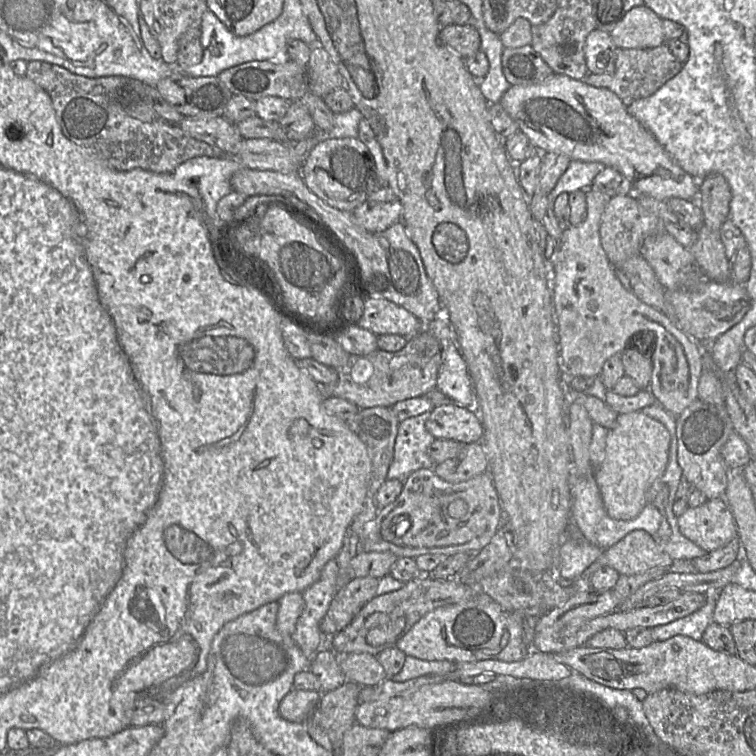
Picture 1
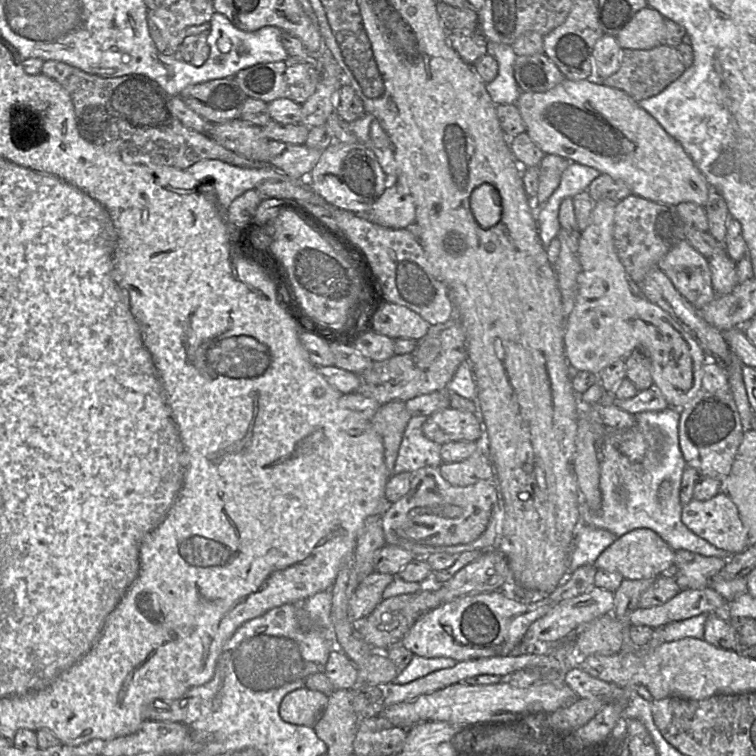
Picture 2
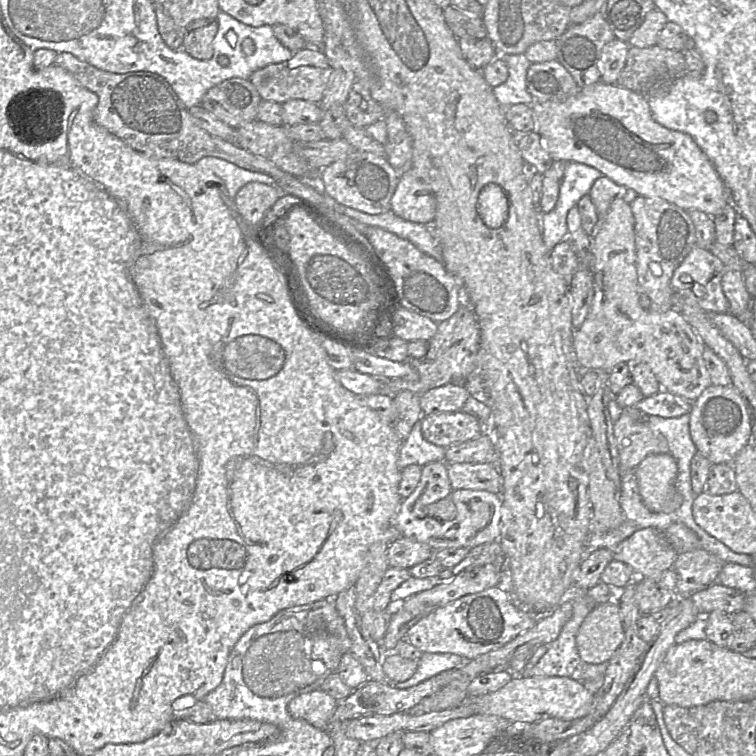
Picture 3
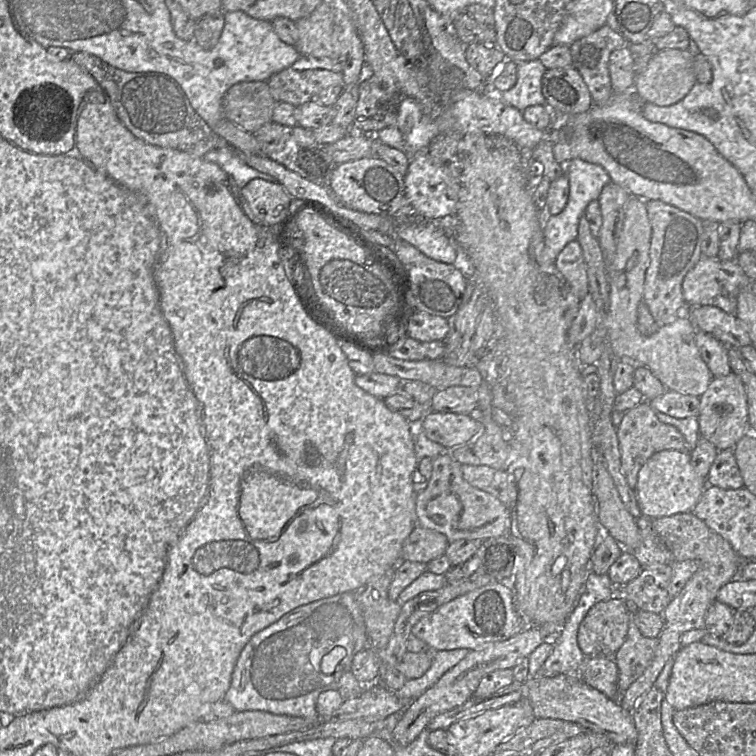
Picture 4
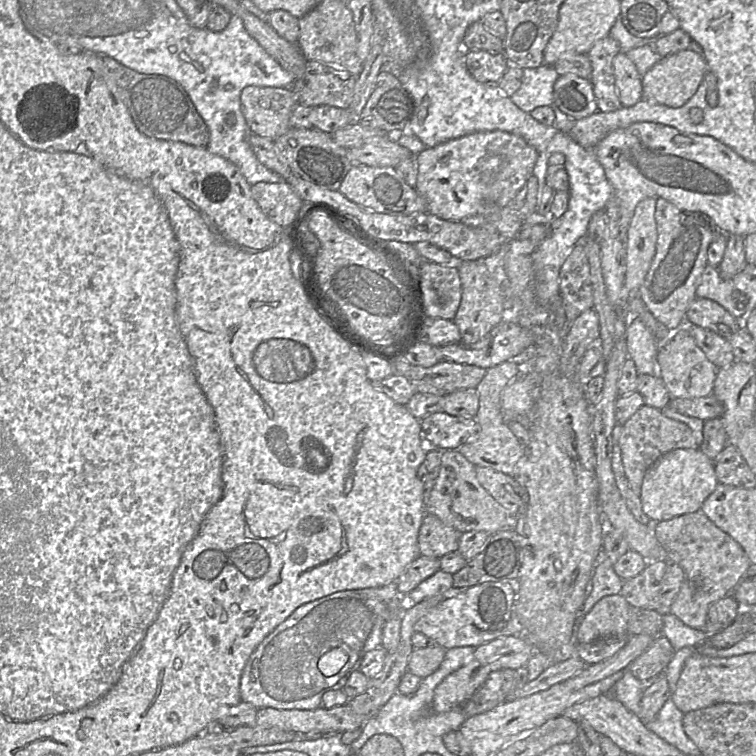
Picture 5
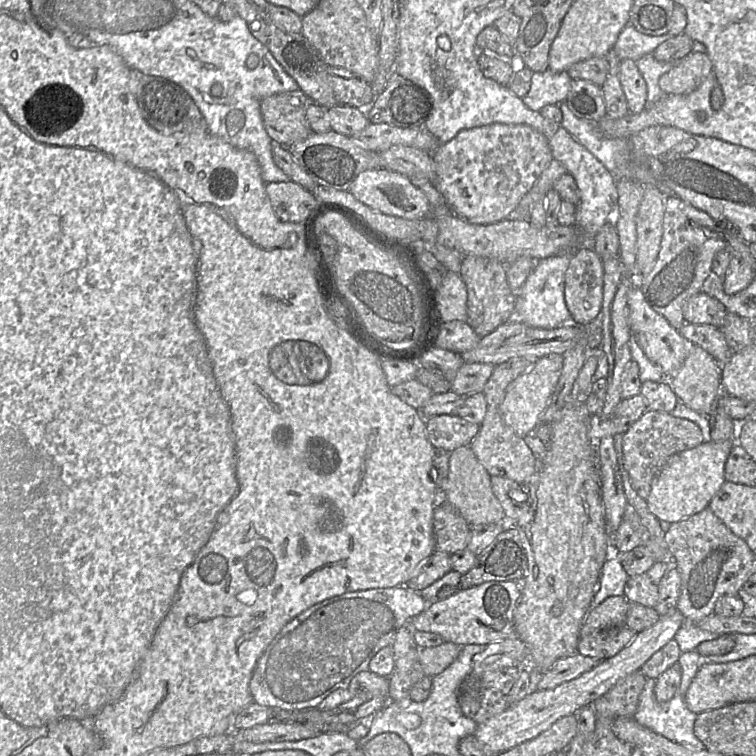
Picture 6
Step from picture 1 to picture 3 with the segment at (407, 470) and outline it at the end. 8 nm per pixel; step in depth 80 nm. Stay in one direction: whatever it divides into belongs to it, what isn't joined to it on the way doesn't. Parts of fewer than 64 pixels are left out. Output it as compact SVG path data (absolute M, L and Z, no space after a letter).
M419 419L412 427L407 439L402 443L397 464L403 468L417 464L425 466L430 462L445 460L446 448L426 440L422 434L422 419Z

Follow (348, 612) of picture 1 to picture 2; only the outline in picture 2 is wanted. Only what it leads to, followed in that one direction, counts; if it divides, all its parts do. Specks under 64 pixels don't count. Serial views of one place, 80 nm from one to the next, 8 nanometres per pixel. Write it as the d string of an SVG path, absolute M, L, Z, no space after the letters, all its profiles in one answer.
M373 572L365 577L349 601L349 617L357 621L373 612L383 600L383 591L394 580L394 575Z

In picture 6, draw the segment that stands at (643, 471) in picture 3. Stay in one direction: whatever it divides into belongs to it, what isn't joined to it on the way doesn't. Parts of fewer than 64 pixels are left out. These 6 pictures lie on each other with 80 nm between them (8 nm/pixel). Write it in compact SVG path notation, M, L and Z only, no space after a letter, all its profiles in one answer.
M736 438L722 442L704 442L699 446L670 456L651 483L645 500L647 508L660 522L674 523L708 507L713 496L726 482L724 468Z

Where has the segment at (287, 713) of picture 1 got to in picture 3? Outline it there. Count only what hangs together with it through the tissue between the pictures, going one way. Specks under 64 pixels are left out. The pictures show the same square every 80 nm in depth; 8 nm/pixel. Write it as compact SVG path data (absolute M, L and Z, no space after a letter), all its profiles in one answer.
M314 690L293 698L288 704L288 712L293 718L303 719L312 726L325 730L337 705L338 701L329 694Z

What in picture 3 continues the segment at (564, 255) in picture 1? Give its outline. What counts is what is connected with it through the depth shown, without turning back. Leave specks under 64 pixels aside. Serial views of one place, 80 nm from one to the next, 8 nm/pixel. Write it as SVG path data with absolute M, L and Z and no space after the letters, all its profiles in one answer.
M630 197L614 200L606 214L599 217L594 232L590 235L593 265L594 294L590 311L580 327L573 333L573 349L579 365L595 371L609 371L620 362L629 365L646 363L662 390L695 402L711 384L706 370L703 352L705 345L688 320L676 309L666 312L645 310L640 305L644 294L638 284L635 250L635 220L630 206Z

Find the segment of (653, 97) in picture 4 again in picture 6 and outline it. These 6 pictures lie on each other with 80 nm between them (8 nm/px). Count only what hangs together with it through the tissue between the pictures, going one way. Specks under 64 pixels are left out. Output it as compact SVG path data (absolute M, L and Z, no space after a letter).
M691 51L674 62L672 68L659 79L665 95L686 95L694 91L712 74L713 66L707 54Z

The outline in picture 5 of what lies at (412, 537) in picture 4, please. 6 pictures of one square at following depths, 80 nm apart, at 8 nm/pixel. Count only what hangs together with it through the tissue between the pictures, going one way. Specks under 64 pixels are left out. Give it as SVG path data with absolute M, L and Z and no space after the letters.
M426 514L418 534L420 556L441 558L457 551L461 534L438 517Z

